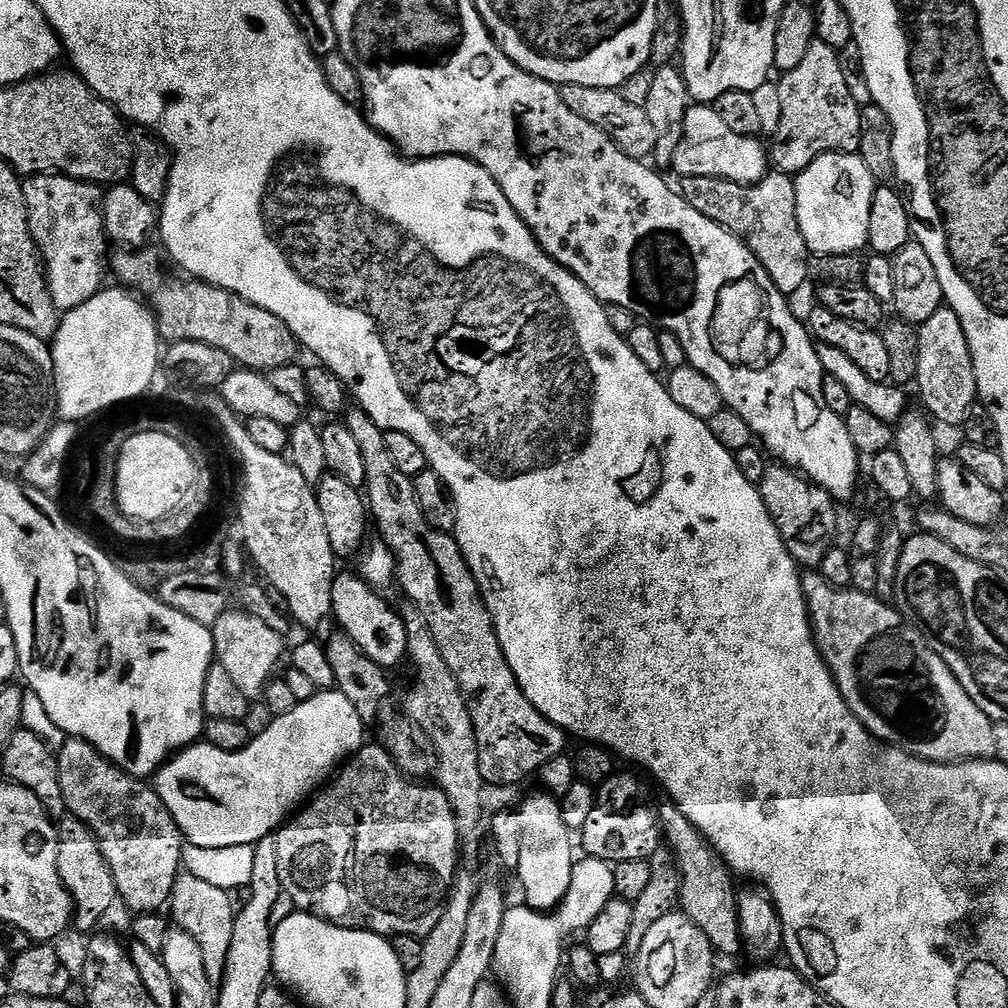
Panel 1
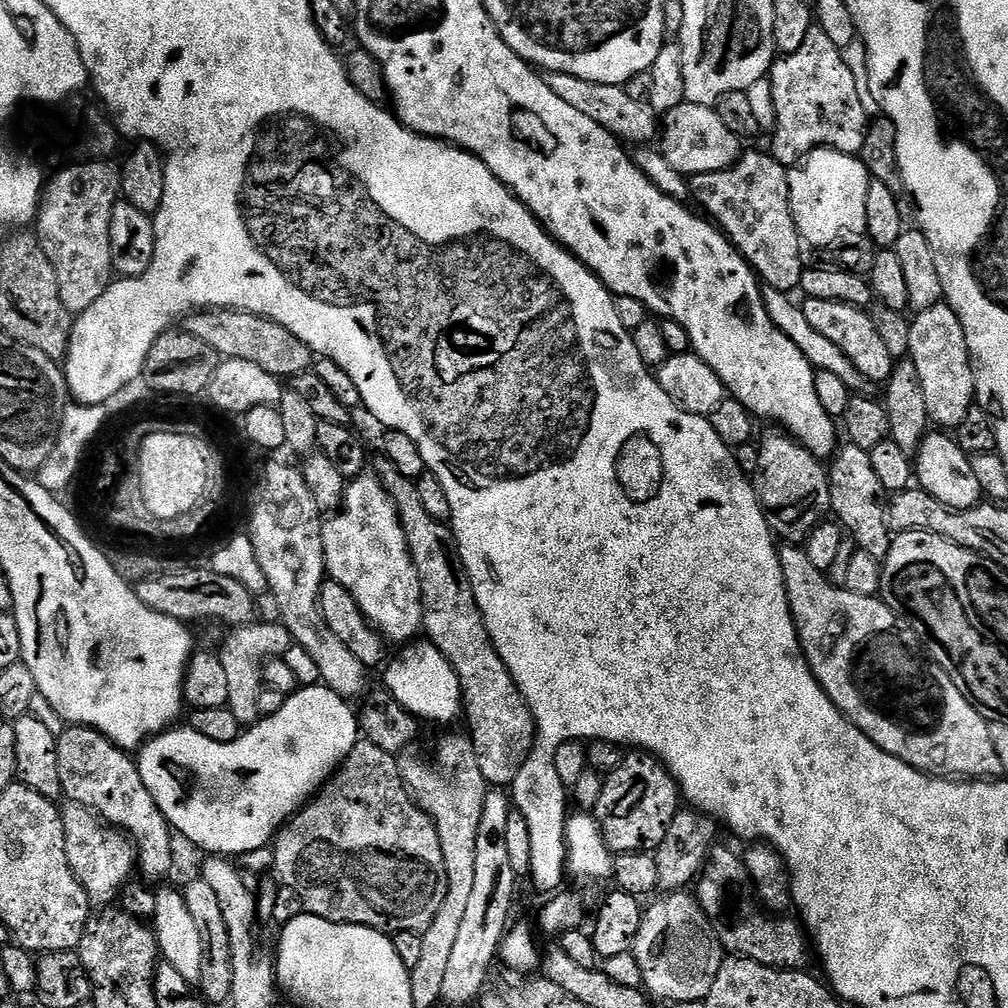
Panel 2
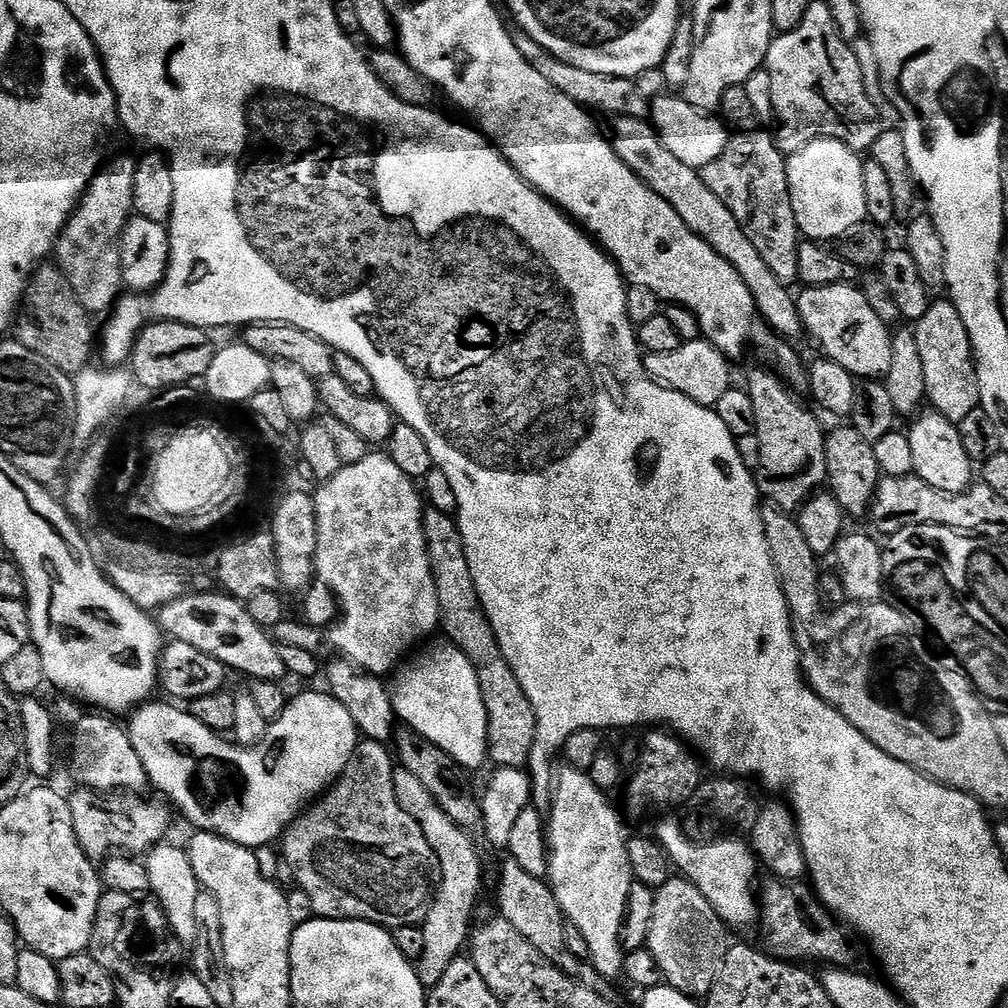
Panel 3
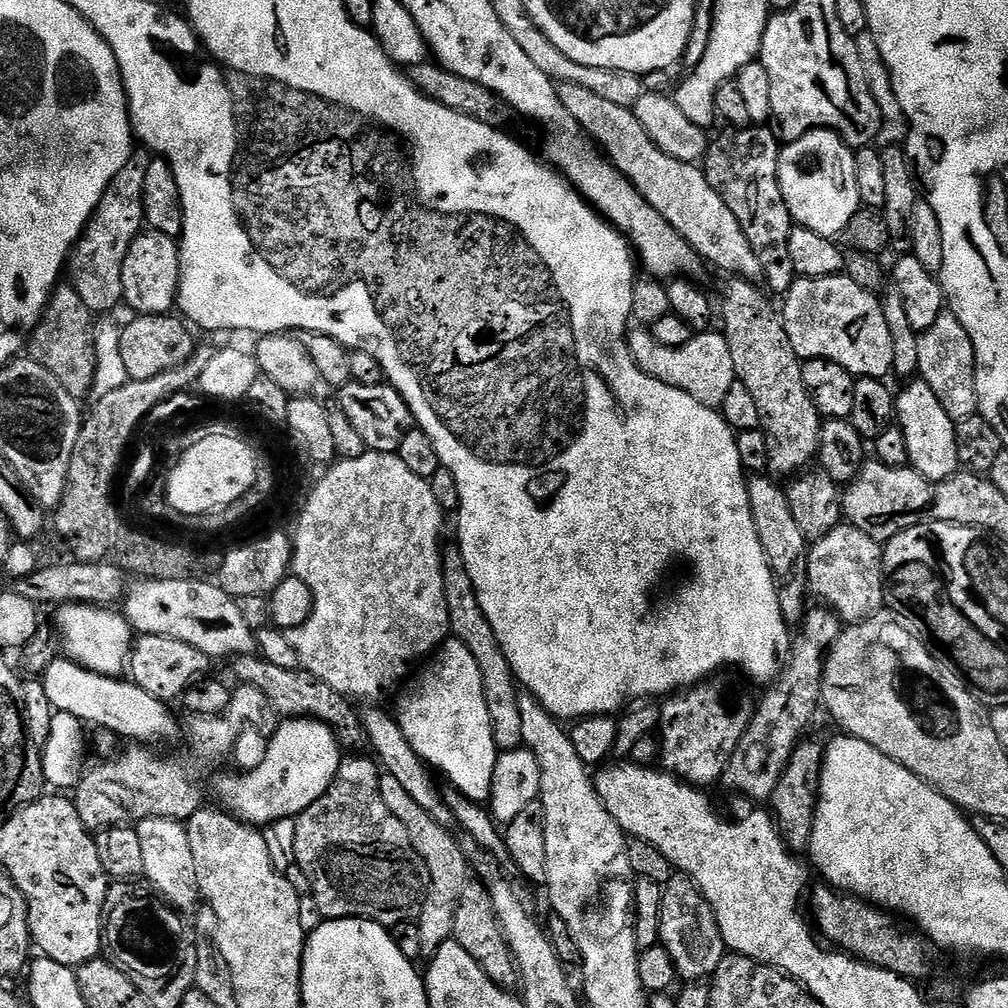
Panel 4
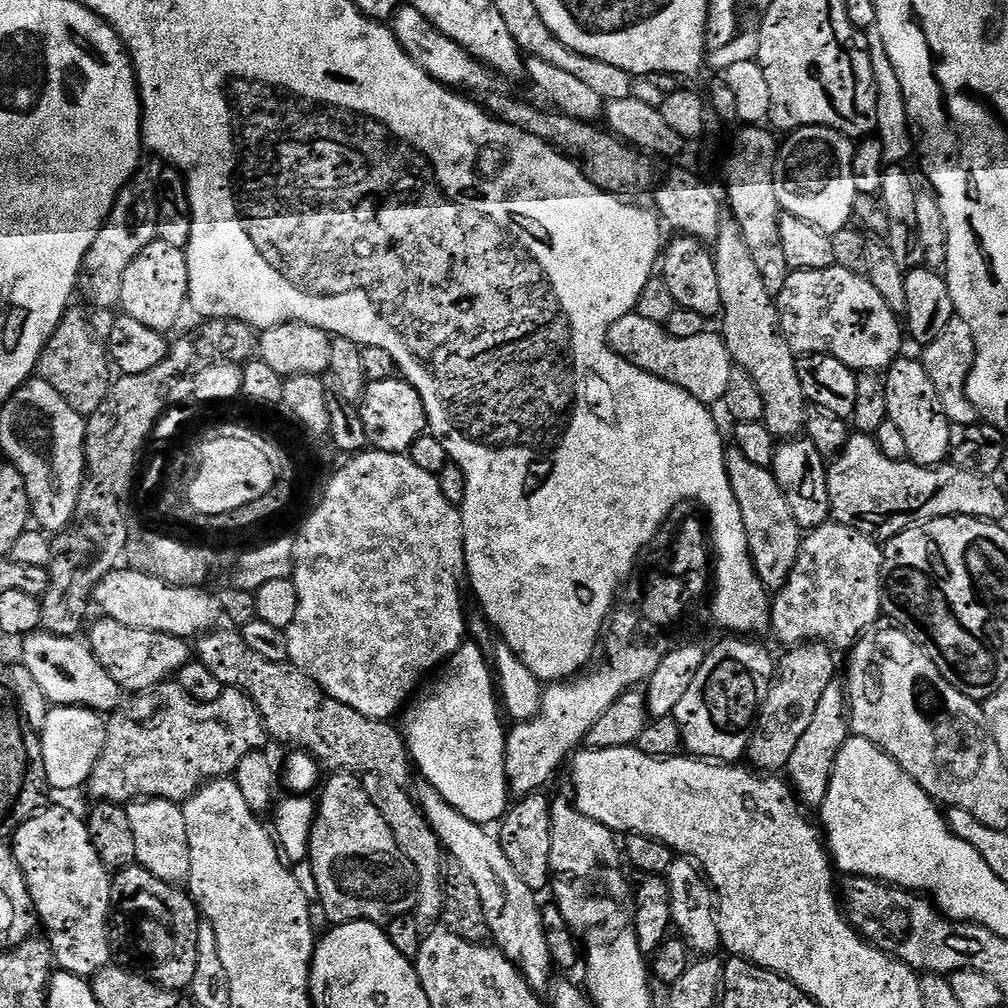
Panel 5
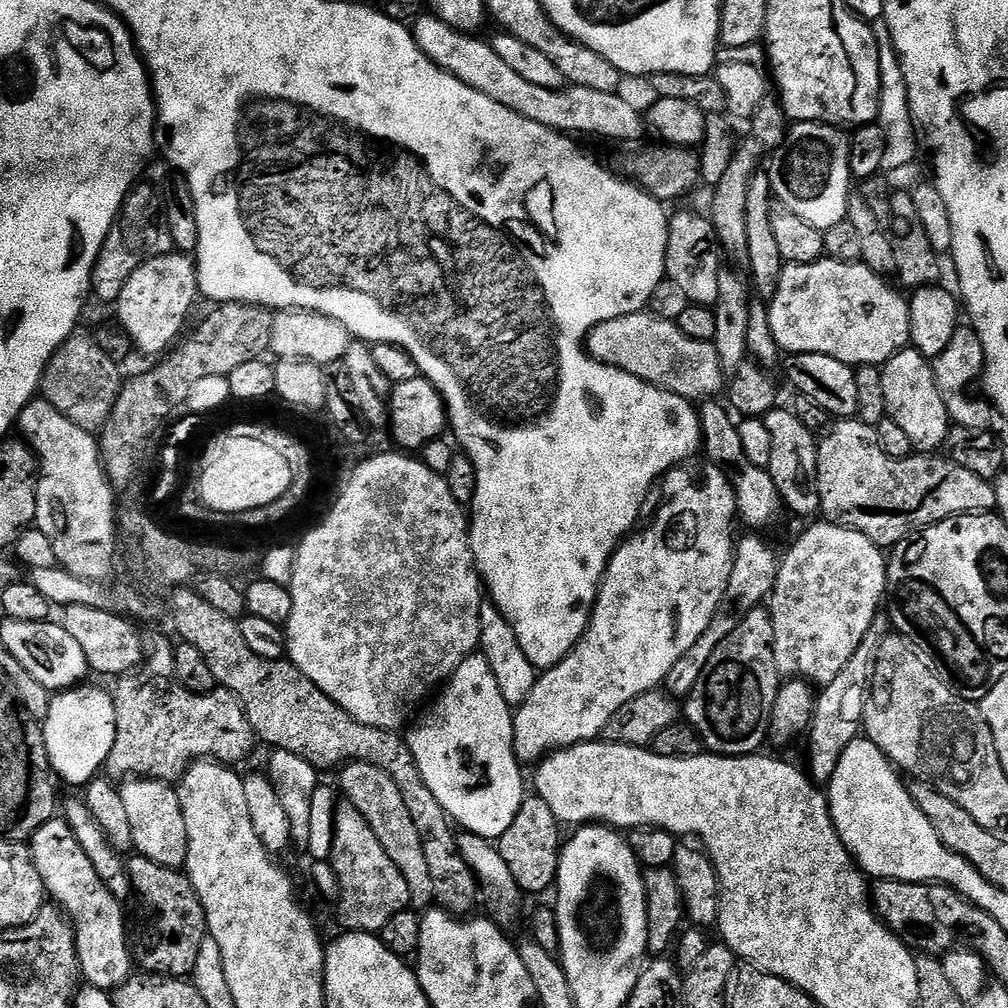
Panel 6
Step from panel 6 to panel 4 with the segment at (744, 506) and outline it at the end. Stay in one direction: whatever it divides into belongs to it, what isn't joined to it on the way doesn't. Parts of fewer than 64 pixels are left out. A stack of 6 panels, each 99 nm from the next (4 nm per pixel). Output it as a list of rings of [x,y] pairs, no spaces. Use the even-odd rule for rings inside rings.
[[[756,474],[748,480],[748,493],[750,494],[750,510],[754,514],[754,530],[758,530],[758,538],[762,542],[762,550],[766,550],[766,558],[768,559],[768,565],[772,571],[772,577],[774,578],[774,586],[776,587],[776,593],[778,594],[778,606],[782,606],[782,614],[789,625],[799,625],[800,621],[804,619],[804,613],[806,611],[806,603],[804,599],[809,599],[810,593],[808,590],[808,550],[810,547],[810,541],[802,534],[802,530],[798,530],[798,522],[794,522],[794,514],[790,514],[790,502],[788,501],[788,493],[783,487],[779,488],[777,481],[773,477],[767,474]]]

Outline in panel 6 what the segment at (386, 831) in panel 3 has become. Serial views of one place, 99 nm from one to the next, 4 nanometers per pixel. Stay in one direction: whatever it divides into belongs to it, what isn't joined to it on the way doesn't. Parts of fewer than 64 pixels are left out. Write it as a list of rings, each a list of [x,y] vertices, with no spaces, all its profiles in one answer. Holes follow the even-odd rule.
[[[347,802],[336,805],[330,863],[337,876],[341,929],[379,934],[394,914],[405,911],[411,905],[410,886],[406,886],[406,878],[402,878],[398,866],[390,862],[390,854],[382,850],[382,842],[378,842],[374,830],[370,830],[362,814],[358,814],[358,810]]]

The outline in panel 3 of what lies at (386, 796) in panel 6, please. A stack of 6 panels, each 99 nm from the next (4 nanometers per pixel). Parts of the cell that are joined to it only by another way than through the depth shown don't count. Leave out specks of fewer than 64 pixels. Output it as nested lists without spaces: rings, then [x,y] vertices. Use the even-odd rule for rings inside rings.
[[[396,770],[390,776],[392,787],[396,789],[396,800],[400,808],[406,810],[418,822],[420,832],[430,846],[435,863],[438,865],[438,887],[432,897],[432,905],[424,923],[424,945],[419,960],[414,967],[417,978],[425,989],[432,989],[446,974],[446,966],[465,951],[470,939],[472,911],[476,908],[476,898],[480,894],[480,856],[467,836],[465,829],[456,824],[434,802],[432,795],[414,778],[414,774]]]

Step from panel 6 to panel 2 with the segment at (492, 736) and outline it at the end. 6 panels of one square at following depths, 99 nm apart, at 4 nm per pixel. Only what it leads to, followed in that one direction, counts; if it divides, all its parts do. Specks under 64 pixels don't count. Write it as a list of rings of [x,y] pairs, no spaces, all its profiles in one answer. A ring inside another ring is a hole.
[[[417,638],[401,647],[400,652],[387,661],[383,687],[417,721],[429,720],[432,724],[452,724],[461,719],[464,710],[464,695],[460,679],[450,662],[427,638]]]

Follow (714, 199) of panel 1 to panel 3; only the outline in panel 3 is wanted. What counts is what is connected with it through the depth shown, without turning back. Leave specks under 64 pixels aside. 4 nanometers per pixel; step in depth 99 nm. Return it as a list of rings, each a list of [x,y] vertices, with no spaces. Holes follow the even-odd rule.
[[[740,130],[729,139],[726,150],[710,162],[710,166],[699,169],[700,180],[710,189],[719,200],[730,210],[738,222],[738,226],[750,240],[750,246],[758,252],[762,262],[769,267],[770,274],[774,274],[781,282],[795,281],[798,270],[798,250],[802,243],[798,235],[796,219],[792,213],[792,203],[788,193],[788,166],[785,153],[776,147],[776,141],[771,135],[753,130]]]

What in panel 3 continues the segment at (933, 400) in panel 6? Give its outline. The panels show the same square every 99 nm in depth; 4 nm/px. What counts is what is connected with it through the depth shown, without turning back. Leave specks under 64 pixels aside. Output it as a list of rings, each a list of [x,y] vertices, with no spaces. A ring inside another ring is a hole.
[[[928,410],[925,416],[917,415],[911,424],[912,429],[907,429],[906,435],[910,442],[910,458],[914,475],[935,492],[942,492],[945,496],[957,496],[973,487],[974,462],[968,457],[966,450],[962,450],[959,427],[951,424],[935,410]]]

